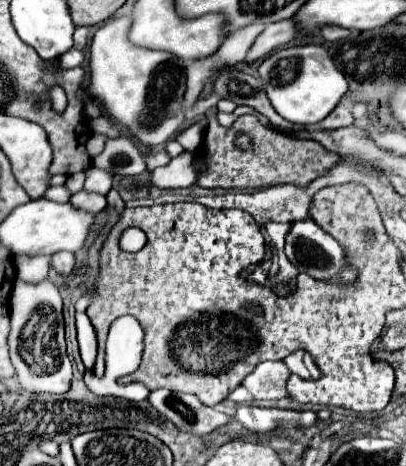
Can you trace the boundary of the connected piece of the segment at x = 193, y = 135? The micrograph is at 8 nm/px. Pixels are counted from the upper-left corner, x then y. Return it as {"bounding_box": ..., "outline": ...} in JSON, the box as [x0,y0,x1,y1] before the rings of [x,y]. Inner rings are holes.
{"bounding_box":[175,119,207,151],"outline":[[[201,119],[201,121],[197,121],[195,125],[187,127],[185,131],[177,133],[177,137],[175,137],[175,139],[185,147],[185,151],[195,151],[195,149],[203,143],[205,127],[207,127],[207,121],[205,121],[205,119]]]}

